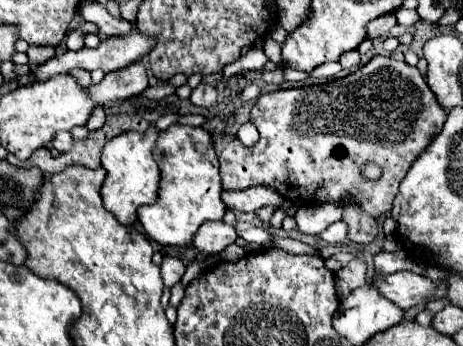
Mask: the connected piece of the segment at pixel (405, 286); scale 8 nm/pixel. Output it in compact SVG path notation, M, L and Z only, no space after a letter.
M372 272L370 278L372 278L372 284L376 286L376 290L384 298L388 298L396 306L400 306L402 310L408 310L408 308L420 304L428 294L432 298L442 298L446 294L446 288L436 290L436 284L432 284L430 280L426 280L414 272L394 272L388 276L380 276L380 274Z

